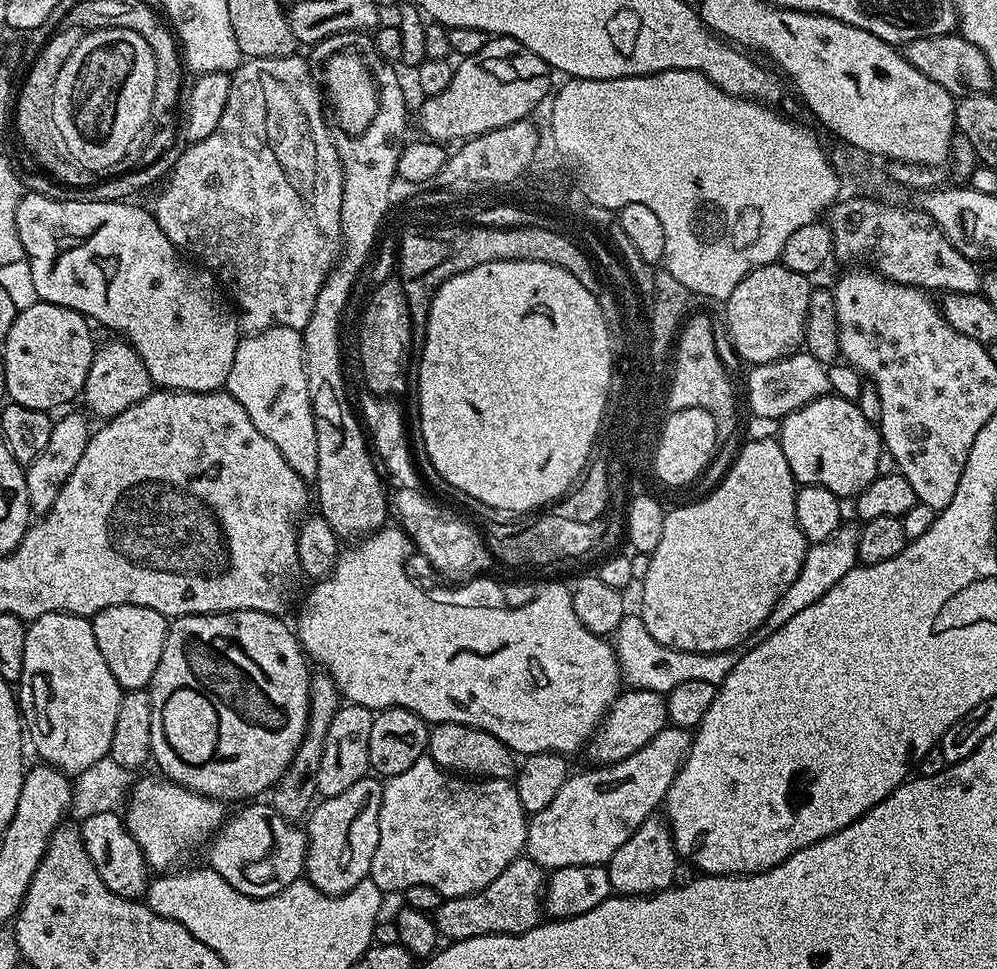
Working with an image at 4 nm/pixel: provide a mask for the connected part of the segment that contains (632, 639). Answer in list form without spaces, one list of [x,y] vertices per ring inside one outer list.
[[[638,614],[625,615],[624,621],[616,627],[614,647],[623,683],[628,688],[641,688],[661,694],[674,690],[674,686],[682,686],[682,682],[710,682],[718,686],[726,674],[734,670],[738,659],[735,651],[687,652],[662,646],[662,642],[658,642],[658,638],[646,630],[644,619]]]

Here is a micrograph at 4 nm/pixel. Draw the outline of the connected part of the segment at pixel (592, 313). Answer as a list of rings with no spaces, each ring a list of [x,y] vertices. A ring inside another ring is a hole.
[[[486,262],[482,266],[474,266],[474,270],[466,270],[451,276],[442,286],[436,288],[432,295],[432,301],[428,307],[428,321],[426,322],[426,334],[422,341],[424,349],[420,352],[420,369],[416,372],[416,404],[420,407],[420,441],[419,443],[426,450],[430,462],[434,462],[436,472],[444,472],[452,484],[460,484],[460,488],[468,488],[472,496],[480,496],[480,500],[488,500],[488,504],[500,504],[500,508],[528,507],[528,504],[536,504],[540,508],[542,502],[559,500],[570,488],[570,481],[574,479],[574,474],[586,466],[586,458],[591,453],[591,446],[595,443],[595,435],[598,434],[596,421],[600,421],[600,404],[604,404],[604,384],[608,384],[608,340],[604,340],[604,324],[598,323],[598,314],[593,302],[597,301],[597,293],[586,290],[574,274],[570,274],[565,268],[550,266],[546,262]]]

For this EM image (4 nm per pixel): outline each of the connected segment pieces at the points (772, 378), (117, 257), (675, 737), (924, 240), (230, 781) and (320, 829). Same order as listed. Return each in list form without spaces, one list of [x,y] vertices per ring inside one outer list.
[[[797,350],[780,360],[771,360],[765,364],[753,364],[747,370],[748,408],[764,420],[779,422],[794,410],[832,392],[828,368],[807,350]]]
[[[25,191],[21,195],[15,209],[15,228],[24,247],[26,261],[30,266],[39,299],[45,304],[57,304],[63,308],[81,312],[89,321],[95,322],[97,325],[100,323],[102,327],[112,331],[109,333],[127,340],[142,358],[153,385],[157,389],[169,392],[221,391],[228,383],[230,366],[234,366],[234,354],[242,339],[242,329],[237,313],[230,307],[216,277],[207,268],[197,266],[191,259],[182,255],[181,249],[172,244],[170,238],[166,238],[162,226],[158,226],[155,215],[149,209],[147,212],[146,209],[139,208],[138,205],[132,203],[136,202],[74,202],[73,200],[61,202],[42,198],[42,194],[34,194],[30,191]]]
[[[665,726],[661,732],[654,734],[654,738],[650,738],[650,742],[646,742],[646,746],[642,746],[642,750],[630,754],[630,758],[622,758],[622,762],[592,766],[589,772],[573,771],[568,780],[562,782],[562,790],[558,790],[550,806],[531,813],[524,843],[528,859],[545,870],[587,864],[607,865],[614,850],[618,850],[618,846],[622,846],[622,842],[626,842],[626,838],[630,838],[630,834],[634,834],[638,826],[642,826],[642,822],[663,805],[664,795],[688,757],[692,737],[689,729]]]
[[[859,194],[853,197],[853,200],[837,199],[826,212],[826,223],[832,231],[835,259],[856,260],[869,252],[876,256],[875,271],[887,280],[910,284],[913,288],[923,288],[933,293],[940,292],[939,294],[970,294],[981,291],[981,269],[976,269],[979,267],[952,245],[950,238],[942,234],[934,218],[919,210],[907,212],[892,204],[882,204],[877,198]]]
[[[211,612],[205,616],[177,616],[168,625],[168,633],[166,634],[166,642],[162,646],[162,658],[158,662],[158,670],[154,674],[150,691],[152,694],[152,721],[150,722],[150,742],[152,743],[152,760],[161,768],[159,771],[163,773],[167,779],[173,780],[175,784],[180,784],[184,788],[189,788],[191,792],[196,792],[199,796],[209,796],[212,800],[221,802],[229,802],[228,800],[244,800],[240,802],[248,802],[256,796],[259,792],[267,793],[275,784],[278,778],[282,778],[282,774],[286,770],[286,766],[292,761],[292,755],[298,750],[298,746],[304,737],[306,730],[306,722],[308,721],[308,710],[310,704],[310,690],[308,689],[308,682],[310,679],[309,661],[306,659],[305,653],[300,647],[300,642],[296,638],[295,631],[291,627],[288,628],[280,621],[279,615],[270,612]]]
[[[375,775],[354,782],[350,790],[321,799],[306,817],[308,853],[304,876],[327,896],[341,896],[369,879],[370,862],[378,850],[378,810],[382,806],[383,783]]]

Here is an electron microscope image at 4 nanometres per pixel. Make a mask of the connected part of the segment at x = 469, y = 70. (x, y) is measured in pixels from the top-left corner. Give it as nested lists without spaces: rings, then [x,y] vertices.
[[[509,36],[490,38],[486,42],[486,46],[482,46],[482,50],[478,50],[478,54],[463,57],[459,63],[455,65],[450,78],[450,86],[446,86],[446,90],[442,90],[442,94],[427,97],[423,101],[425,104],[420,108],[420,128],[424,131],[421,133],[427,139],[437,142],[470,140],[473,136],[480,136],[484,132],[493,132],[519,120],[529,119],[533,115],[531,112],[544,99],[544,103],[549,99],[548,87],[551,86],[552,80],[548,77],[550,75],[548,64],[542,62],[542,58],[538,58],[538,54],[534,54],[534,50],[526,50],[526,46],[522,46],[522,42],[518,42],[514,38]]]

